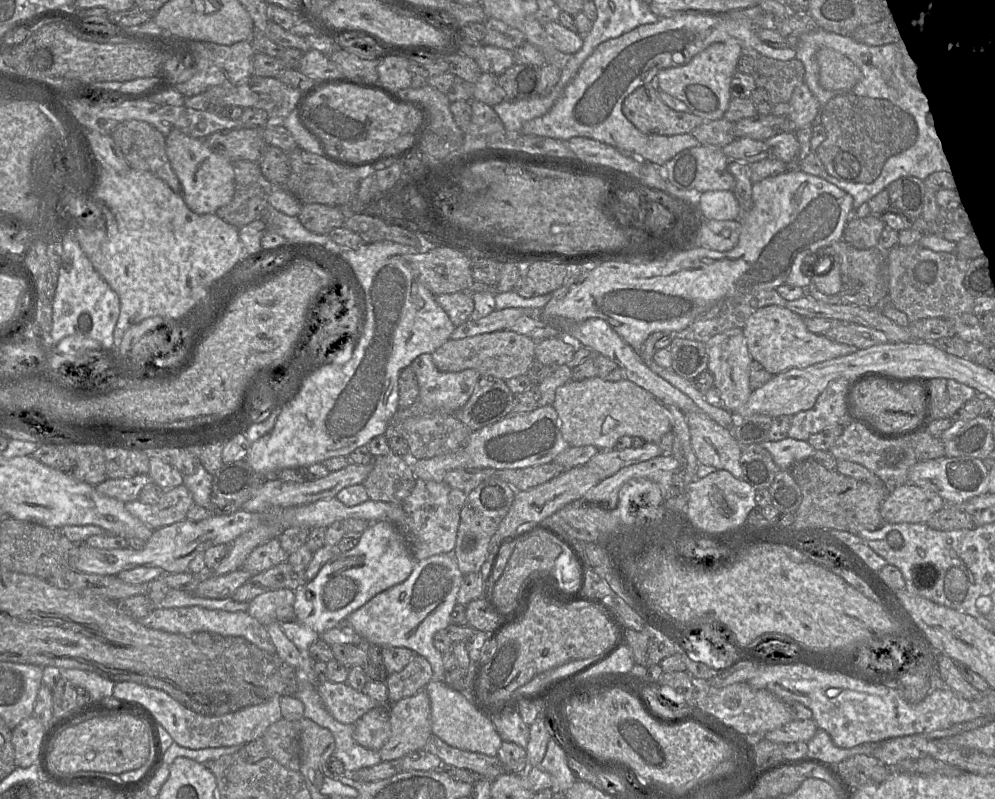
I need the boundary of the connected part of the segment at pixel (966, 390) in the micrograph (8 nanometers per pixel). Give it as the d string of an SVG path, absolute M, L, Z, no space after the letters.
M931 379L926 383L929 419L953 418L978 392L952 379Z

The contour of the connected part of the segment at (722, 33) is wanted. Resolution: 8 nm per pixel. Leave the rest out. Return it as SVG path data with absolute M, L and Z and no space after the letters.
M760 5L723 15L678 14L662 17L656 23L640 25L601 43L585 60L553 107L543 116L525 122L521 134L560 140L589 137L663 167L681 151L699 146L700 143L690 133L663 136L639 131L622 112L625 98L638 87L655 82L660 70L685 65L699 52L717 42L739 41L749 52L784 61L795 58L794 46L773 47L760 40L759 30L774 27L775 17L765 12Z

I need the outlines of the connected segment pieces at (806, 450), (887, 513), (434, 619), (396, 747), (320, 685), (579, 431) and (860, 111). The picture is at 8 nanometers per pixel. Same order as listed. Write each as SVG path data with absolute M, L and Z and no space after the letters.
M789 436L780 441L768 440L759 444L769 451L781 470L789 470L794 463L812 458L815 452L808 441L796 440Z
M911 483L890 488L881 505L883 522L926 523L947 503L935 492L918 487Z
M452 553L433 555L419 560L403 582L375 595L346 619L359 637L384 647L406 647L425 657L432 666L434 677L444 682L446 674L443 653L433 644L434 635L451 624L451 613L457 604L457 594L463 583Z
M425 689L389 706L391 736L379 751L382 762L425 748L432 735L430 699Z
M325 679L316 683L316 689L327 711L343 724L356 725L368 711L380 705L348 683L335 683Z
M595 376L581 381L570 380L557 388L553 407L558 414L561 434L571 447L592 445L599 451L612 450L622 436L641 437L646 442L659 444L661 438L672 431L671 414L666 406L628 379L613 382Z
M845 93L831 98L823 108L820 123L826 131L825 140L815 151L828 174L851 183L872 183L881 174L886 162L893 156L911 149L917 141L918 117L911 116L887 99Z

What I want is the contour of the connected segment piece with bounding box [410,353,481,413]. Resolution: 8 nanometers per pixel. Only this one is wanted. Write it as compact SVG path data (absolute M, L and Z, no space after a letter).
M431 353L419 355L410 365L418 386L418 402L439 413L455 413L475 390L480 373L475 369L442 372L434 364Z

